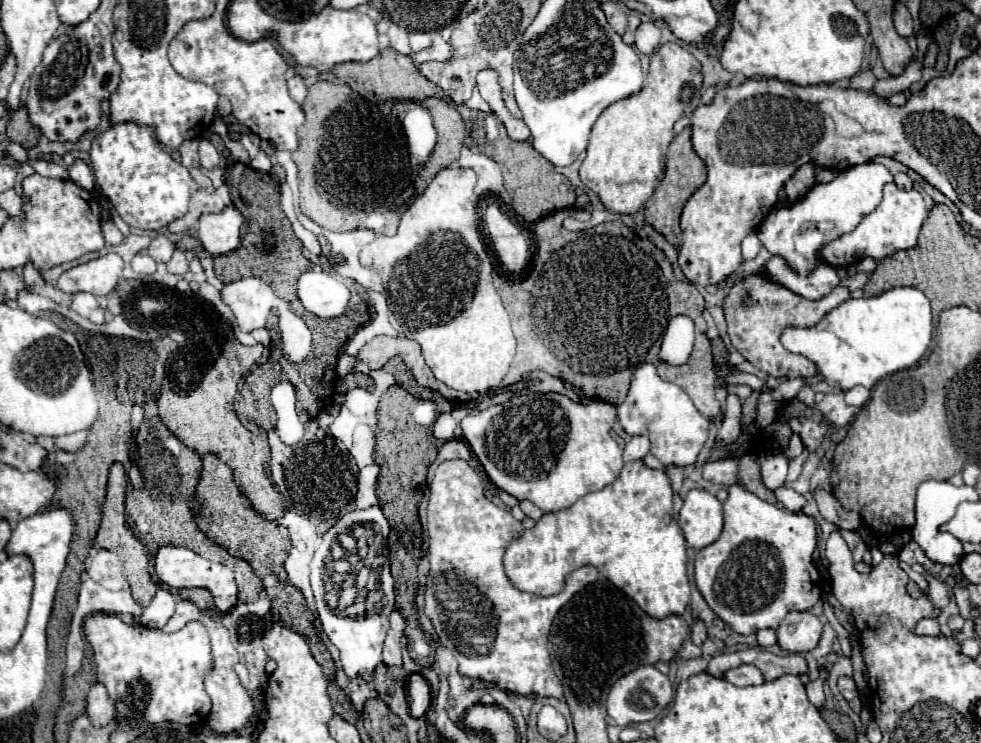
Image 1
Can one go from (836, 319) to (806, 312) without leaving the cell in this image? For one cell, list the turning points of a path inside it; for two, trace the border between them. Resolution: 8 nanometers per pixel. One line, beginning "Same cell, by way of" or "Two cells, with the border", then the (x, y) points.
Two cells, with the border (782, 344), (780, 337), (786, 327), (813, 327), (818, 321), (822, 320), (826, 313), (832, 311), (834, 307), (851, 299), (851, 292)

